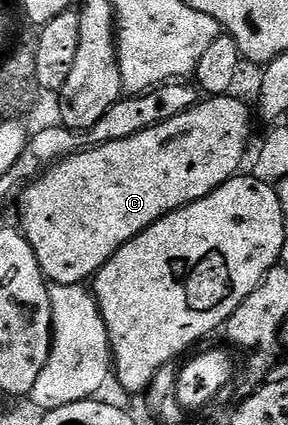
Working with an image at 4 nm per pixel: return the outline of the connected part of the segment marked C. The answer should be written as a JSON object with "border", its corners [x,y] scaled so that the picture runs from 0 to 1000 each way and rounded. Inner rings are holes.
{"border":[[[795,221],[712,233],[549,296],[521,296],[521,306],[493,306],[493,315],[465,315],[465,325],[368,334],[347,348],[240,367],[142,405],[94,435],[63,461],[63,534],[125,593],[156,661],[181,668],[292,668],[316,661],[337,635],[427,574],[493,551],[493,541],[635,480],[715,466],[715,456],[757,447],[757,438],[823,412],[837,402],[847,355],[861,348],[882,264],[813,228]]]}

